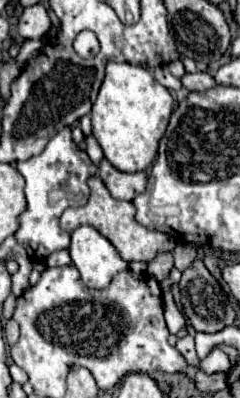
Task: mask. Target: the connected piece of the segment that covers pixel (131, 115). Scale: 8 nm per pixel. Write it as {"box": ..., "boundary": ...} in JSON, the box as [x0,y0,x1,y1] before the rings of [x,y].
{"box":[90,63,172,171],"boundary":[[[110,63],[90,113],[92,135],[100,143],[104,157],[118,171],[146,171],[154,161],[158,143],[168,127],[172,105],[172,95],[154,79],[152,71],[130,63]]]}

